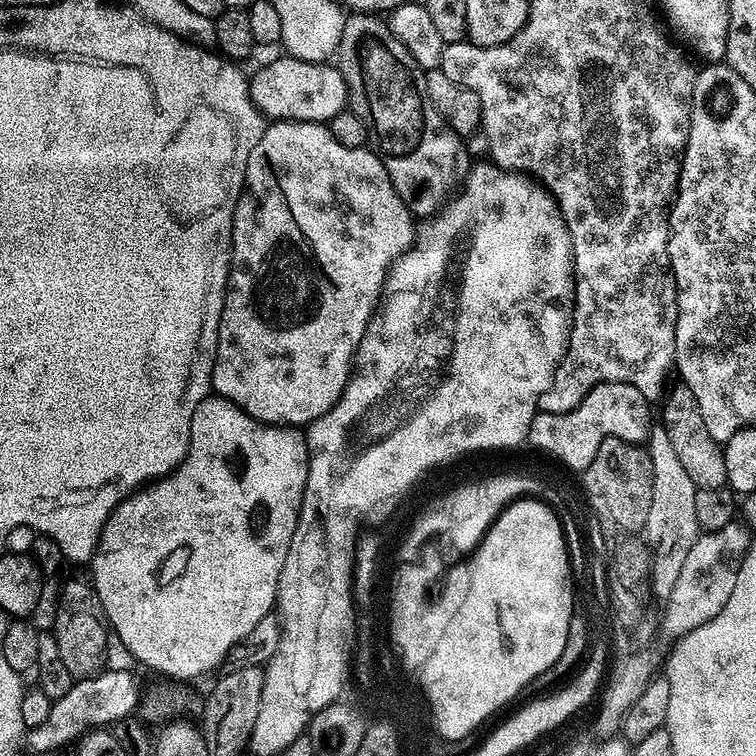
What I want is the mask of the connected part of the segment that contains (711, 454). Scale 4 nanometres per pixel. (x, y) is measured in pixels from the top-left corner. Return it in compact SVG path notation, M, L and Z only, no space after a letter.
M683 382L677 388L669 387L663 397L664 409L658 412L658 420L669 435L670 443L682 462L683 469L690 476L690 481L697 488L723 488L728 483L726 474L726 458L721 441L710 438L710 430L706 430L706 422L702 419L702 410L698 410L698 398L694 398L694 390L687 388Z

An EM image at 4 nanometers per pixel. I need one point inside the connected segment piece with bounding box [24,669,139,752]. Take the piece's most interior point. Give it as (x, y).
(92, 702)

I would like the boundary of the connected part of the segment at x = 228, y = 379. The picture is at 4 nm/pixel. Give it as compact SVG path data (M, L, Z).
M277 120L269 123L262 138L258 138L258 146L250 150L244 175L244 191L236 200L232 219L232 267L228 270L228 289L224 292L224 305L220 311L212 392L236 404L246 414L250 414L250 418L261 420L264 424L307 426L326 414L326 410L338 402L342 390L348 384L356 348L378 306L384 277L392 263L411 246L413 235L413 214L404 205L402 198L398 198L398 190L394 190L394 182L390 182L390 174L386 174L386 166L382 166L375 152L367 147L347 148L334 142L334 134L327 123L311 124L305 120Z

